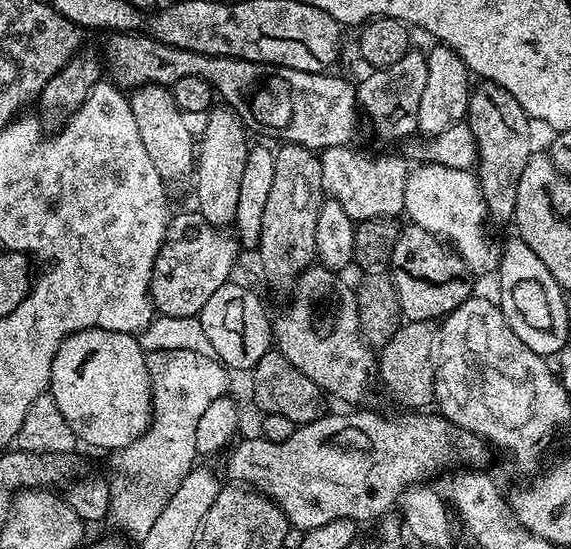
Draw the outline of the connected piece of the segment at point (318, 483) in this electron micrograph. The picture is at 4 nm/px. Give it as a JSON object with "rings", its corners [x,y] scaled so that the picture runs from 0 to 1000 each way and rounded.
{"rings":[[[629,745],[623,752],[580,752],[548,770],[517,780],[513,792],[492,807],[466,803],[447,792],[426,803],[398,832],[398,862],[406,878],[424,880],[450,898],[462,898],[482,914],[503,942],[511,965],[536,967],[569,960],[583,945],[602,942],[623,953],[655,951],[694,918],[701,898],[718,883],[746,878],[767,854],[797,851],[846,851],[863,827],[862,812],[834,789],[802,781],[781,760],[762,749],[706,749],[701,760],[669,760]]]}

